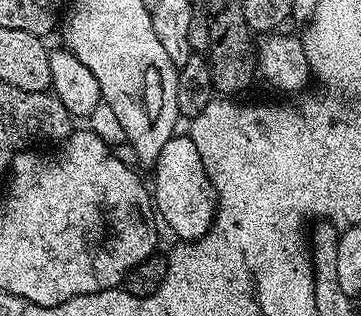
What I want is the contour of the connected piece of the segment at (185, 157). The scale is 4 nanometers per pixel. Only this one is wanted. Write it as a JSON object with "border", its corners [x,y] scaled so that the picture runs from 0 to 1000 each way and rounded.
{"border":[[[499,418],[460,443],[449,481],[438,481],[427,547],[432,554],[421,563],[421,589],[416,576],[416,627],[432,636],[432,665],[446,696],[499,750],[490,756],[537,766],[557,753],[587,718],[593,617],[529,430]]]}

